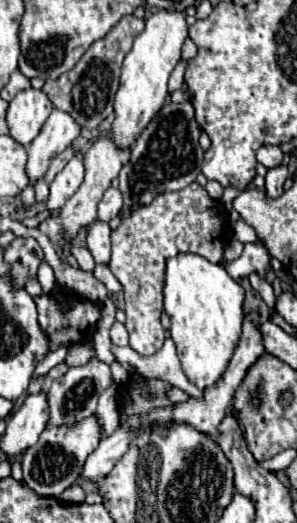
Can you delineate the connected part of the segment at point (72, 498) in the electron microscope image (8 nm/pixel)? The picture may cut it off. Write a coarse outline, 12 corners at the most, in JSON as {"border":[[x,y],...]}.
{"border":[[70,486],[58,500],[64,504],[80,504],[84,500],[82,488]]}

